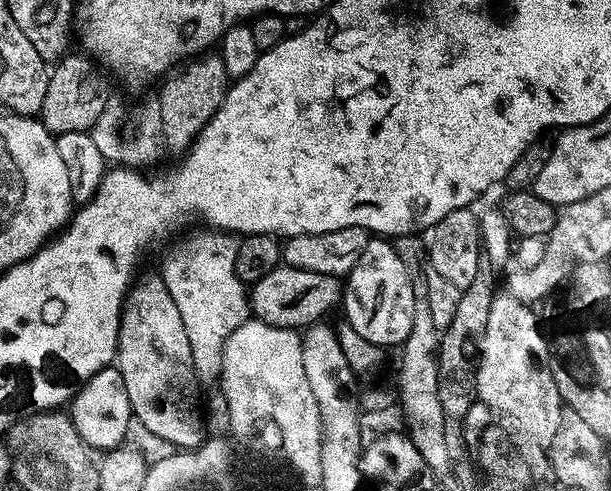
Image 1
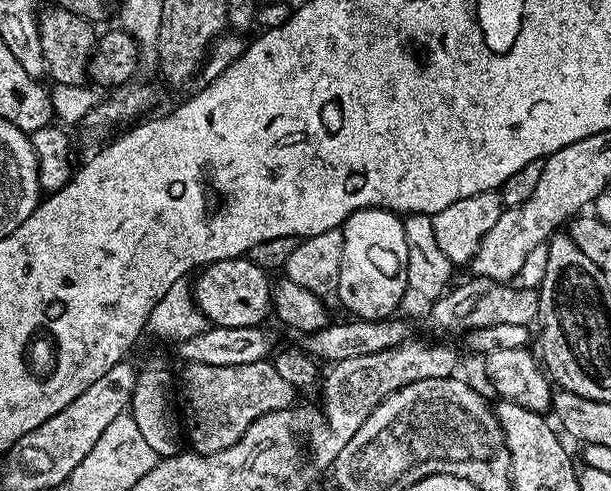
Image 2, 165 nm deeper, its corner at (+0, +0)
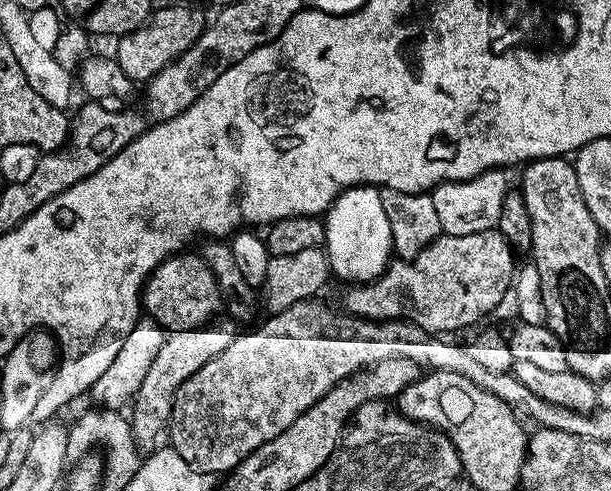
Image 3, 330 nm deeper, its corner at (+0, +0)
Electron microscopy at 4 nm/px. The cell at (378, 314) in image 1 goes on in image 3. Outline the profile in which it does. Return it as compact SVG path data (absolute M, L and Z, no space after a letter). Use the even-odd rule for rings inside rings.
M379 187L347 188L333 202L323 221L324 248L328 255L331 275L336 280L348 280L344 282L349 285L366 284L370 280L377 280L388 269L394 253L390 218L386 218L386 210L382 210Z

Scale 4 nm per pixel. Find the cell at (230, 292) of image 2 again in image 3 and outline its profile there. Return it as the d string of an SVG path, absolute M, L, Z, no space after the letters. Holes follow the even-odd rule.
M187 252L169 256L148 275L148 281L144 284L143 311L169 333L205 327L217 319L216 311L220 312L222 308L219 284L210 266L203 255L196 253L195 256Z

